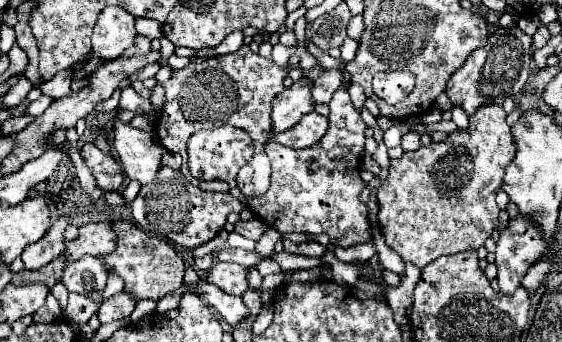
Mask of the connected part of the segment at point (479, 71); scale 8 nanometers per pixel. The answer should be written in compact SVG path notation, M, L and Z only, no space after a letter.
M512 24L510 28L500 28L496 34L490 36L490 42L486 46L474 50L474 54L468 56L464 66L452 74L446 94L450 96L452 104L462 106L466 114L474 114L474 110L482 104L502 104L508 96L512 96L522 110L544 110L546 106L542 96L538 100L538 90L526 88L526 82L530 84L538 78L538 68L532 62L532 54L532 36L526 34L518 24Z

